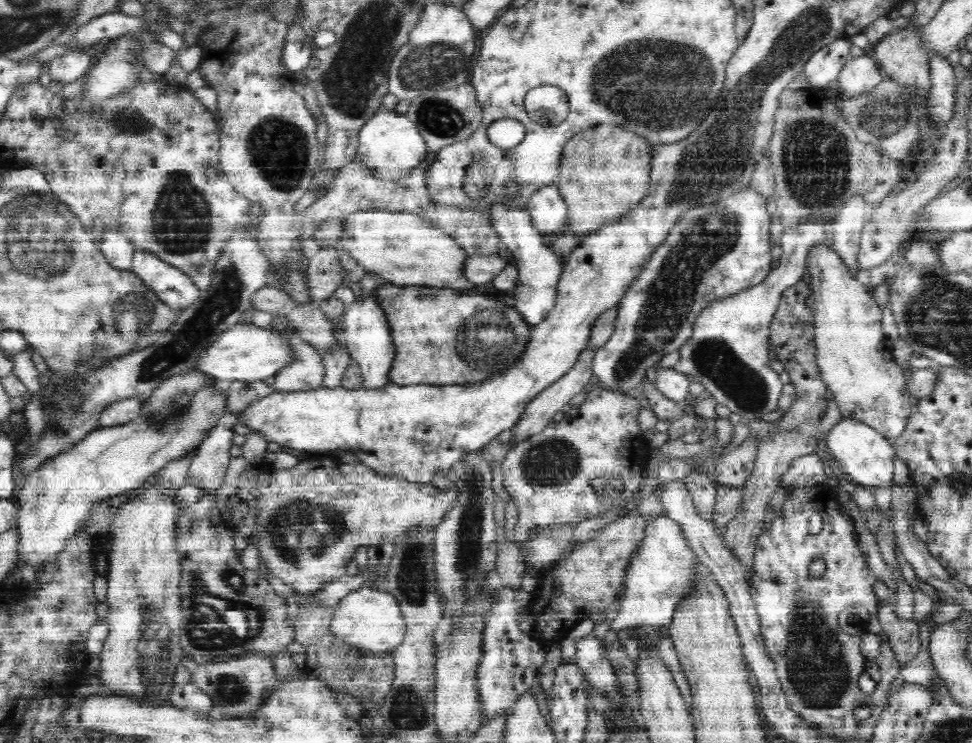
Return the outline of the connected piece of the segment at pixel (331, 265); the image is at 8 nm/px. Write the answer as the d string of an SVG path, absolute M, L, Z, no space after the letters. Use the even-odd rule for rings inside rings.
M331 246L320 247L318 253L310 258L305 271L308 274L309 297L316 304L332 297L332 293L342 286L345 276L338 250Z

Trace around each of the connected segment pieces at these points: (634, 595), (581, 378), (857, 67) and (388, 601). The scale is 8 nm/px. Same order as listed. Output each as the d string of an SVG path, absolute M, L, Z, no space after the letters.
M664 514L651 518L649 524L645 540L629 560L624 590L617 598L620 610L616 618L610 621L610 629L616 632L622 629L633 630L645 624L650 624L650 629L656 630L662 624L670 624L678 606L686 602L686 598L694 596L697 574L703 570L678 522Z
M586 348L581 353L579 358L576 360L576 363L570 371L568 371L560 380L554 382L554 384L550 384L548 388L545 388L537 394L525 408L525 411L522 413L520 420L518 420L517 424L512 428L513 436L512 442L508 443L508 446L515 446L516 443L522 442L523 439L530 438L530 436L534 436L534 434L538 434L538 432L542 432L550 422L553 421L553 417L561 414L561 409L564 404L568 404L576 394L580 394L580 392L584 391L584 386L590 383L590 378L592 378L593 372L591 369L593 358L595 357L595 351Z
M867 53L845 64L837 78L837 89L841 96L855 97L872 90L882 81L880 67Z
M359 587L352 591L336 606L330 620L330 634L348 645L357 646L376 654L392 651L402 644L406 636L406 621L402 620L402 611L396 598L388 592Z

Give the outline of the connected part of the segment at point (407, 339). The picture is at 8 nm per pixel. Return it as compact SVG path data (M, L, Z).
M380 280L374 296L382 312L386 313L387 324L390 325L395 359L389 372L389 382L398 386L482 382L496 370L511 366L530 340L532 326L522 320L515 307L507 305L505 301L495 300L489 294L468 290L458 293L458 290L431 286L398 286Z

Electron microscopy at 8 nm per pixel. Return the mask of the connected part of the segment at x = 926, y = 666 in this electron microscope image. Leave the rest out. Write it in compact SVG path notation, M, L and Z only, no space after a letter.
M924 620L919 626L920 652L916 654L914 660L910 660L910 662L906 662L903 665L905 667L901 668L900 674L896 676L896 680L890 684L890 690L888 690L889 696L904 683L920 684L926 690L932 691L932 687L930 686L934 684L936 671L929 652L929 641L934 628L927 620Z

